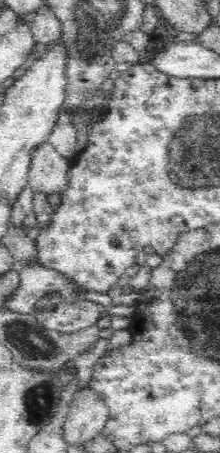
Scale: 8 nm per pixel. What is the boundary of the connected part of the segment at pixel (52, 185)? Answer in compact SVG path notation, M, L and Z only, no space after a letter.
M48 141L36 145L30 151L28 181L34 191L62 192L66 185L66 173L70 159L60 155Z

